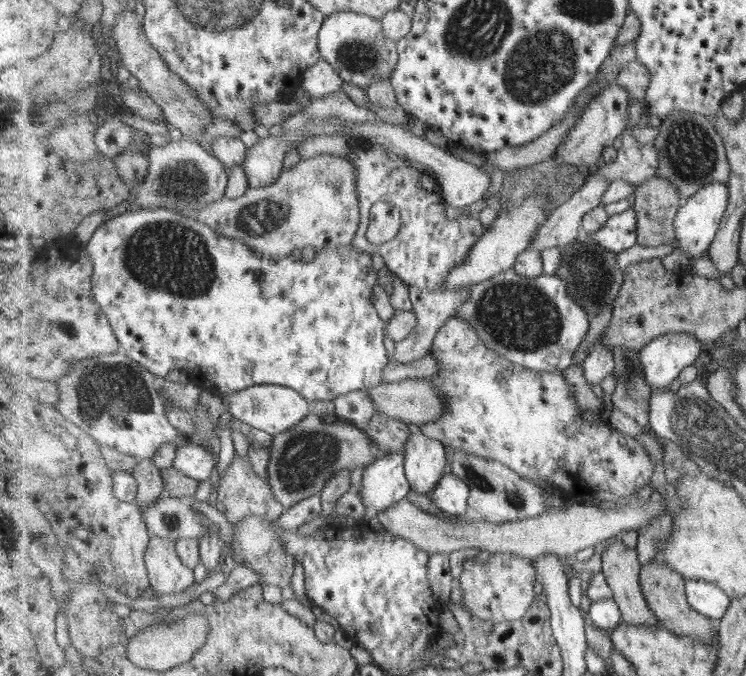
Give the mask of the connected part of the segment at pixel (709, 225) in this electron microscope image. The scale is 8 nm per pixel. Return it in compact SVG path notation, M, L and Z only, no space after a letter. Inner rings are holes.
M727 183L709 184L684 201L678 214L675 215L677 239L674 243L677 244L677 250L683 252L690 261L703 256L711 248L711 244L718 235L719 227L722 226L723 215L729 207L730 192Z

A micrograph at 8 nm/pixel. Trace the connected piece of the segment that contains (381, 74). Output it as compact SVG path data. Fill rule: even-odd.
M343 11L326 18L319 34L319 51L344 81L366 91L371 84L390 80L398 64L398 46L386 38L382 21L363 13Z

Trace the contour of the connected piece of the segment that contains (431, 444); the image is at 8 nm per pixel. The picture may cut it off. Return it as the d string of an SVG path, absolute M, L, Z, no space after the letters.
M423 432L411 433L406 447L406 477L410 488L430 495L437 483L448 473L450 460L447 447Z

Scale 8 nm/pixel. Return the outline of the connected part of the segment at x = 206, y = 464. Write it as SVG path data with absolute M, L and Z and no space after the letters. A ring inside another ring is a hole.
M190 440L178 448L175 466L183 474L197 481L211 478L217 466L217 455L209 447Z

